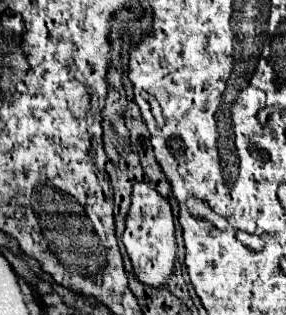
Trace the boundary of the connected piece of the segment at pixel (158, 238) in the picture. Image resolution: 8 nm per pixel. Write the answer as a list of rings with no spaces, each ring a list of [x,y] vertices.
[[[137,182],[133,186],[127,228],[125,228],[121,240],[133,262],[133,270],[135,270],[137,278],[155,288],[163,286],[167,276],[173,272],[173,266],[175,266],[173,262],[175,262],[175,254],[177,254],[173,212],[171,212],[171,204],[145,182]]]

